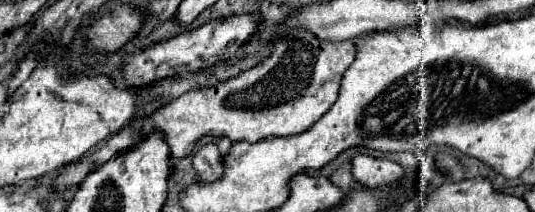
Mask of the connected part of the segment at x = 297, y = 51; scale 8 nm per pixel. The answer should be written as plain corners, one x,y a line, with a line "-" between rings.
289,30
281,40
275,42
273,54
259,66
231,78
213,88
191,90
177,100
171,100
155,114
139,118
125,126
121,132
105,140
95,152
67,164
57,178
51,180
49,188
53,194
65,196
77,188
89,172
103,166
117,152
129,150
139,144
147,134
159,130
169,144
171,158
185,158
191,154
195,144
205,138
229,138
231,142
259,142
269,136
291,136
309,130
337,100
343,72
353,62
355,44
347,42
321,42
307,30

